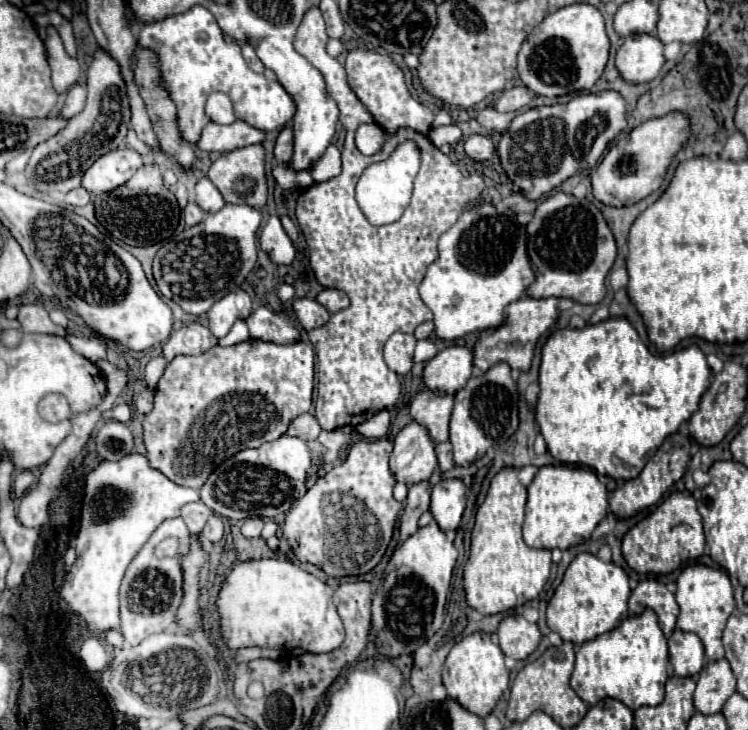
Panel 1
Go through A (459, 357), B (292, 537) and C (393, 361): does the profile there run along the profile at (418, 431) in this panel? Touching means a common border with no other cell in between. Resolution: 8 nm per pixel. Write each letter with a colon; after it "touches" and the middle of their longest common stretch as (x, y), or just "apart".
A: apart
B: touches (388, 461)
C: apart

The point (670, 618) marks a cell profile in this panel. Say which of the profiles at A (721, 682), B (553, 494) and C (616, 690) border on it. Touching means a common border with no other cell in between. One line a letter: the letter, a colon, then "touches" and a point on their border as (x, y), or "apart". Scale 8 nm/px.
A: apart
B: apart
C: touches (657, 618)

